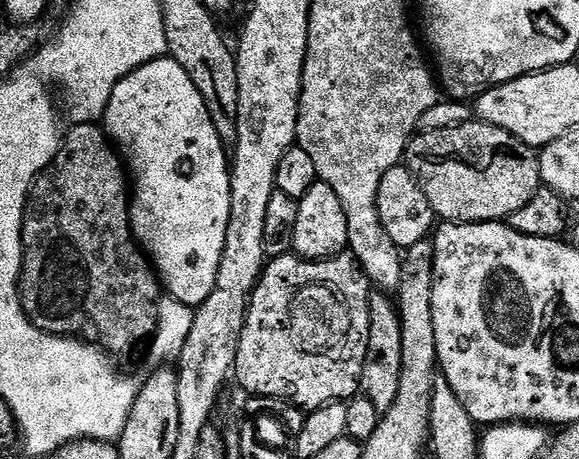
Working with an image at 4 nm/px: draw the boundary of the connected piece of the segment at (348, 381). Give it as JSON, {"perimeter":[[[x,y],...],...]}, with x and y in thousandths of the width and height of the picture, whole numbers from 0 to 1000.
{"perimeter":[[[596,545],[560,566],[528,566],[509,553],[468,560],[442,612],[442,630],[435,634],[428,678],[421,684],[404,828],[408,824],[428,852],[430,865],[499,871],[527,893],[606,871],[622,854],[625,789],[632,780],[639,728],[637,643],[637,606],[606,547]]]}

